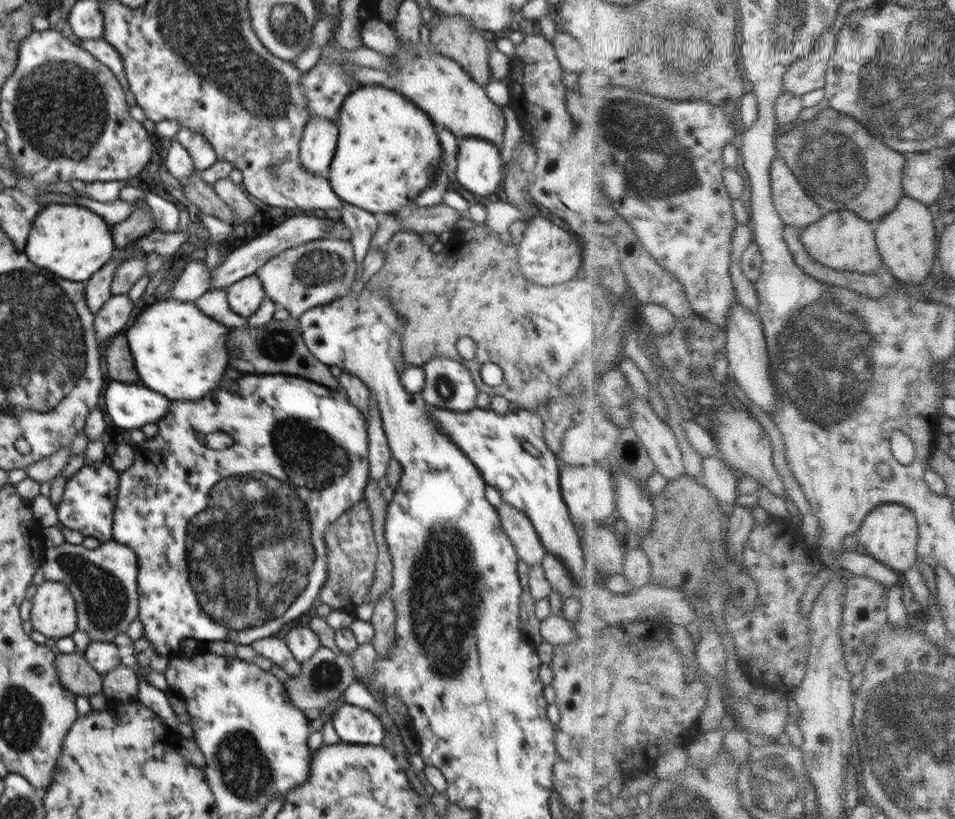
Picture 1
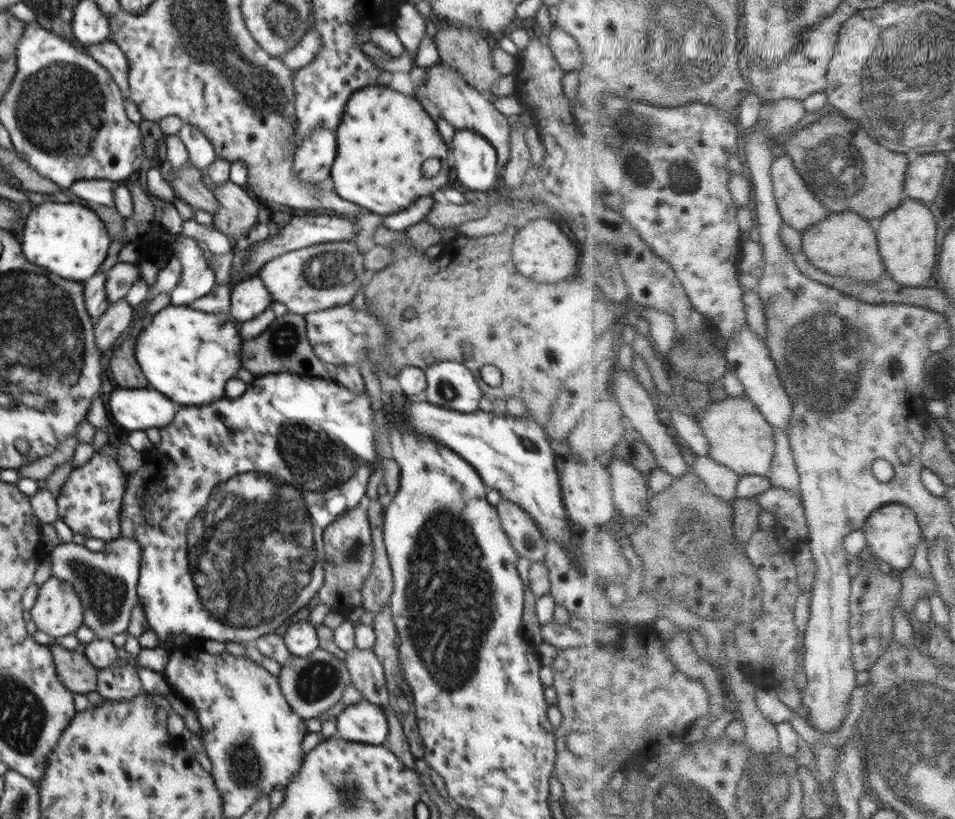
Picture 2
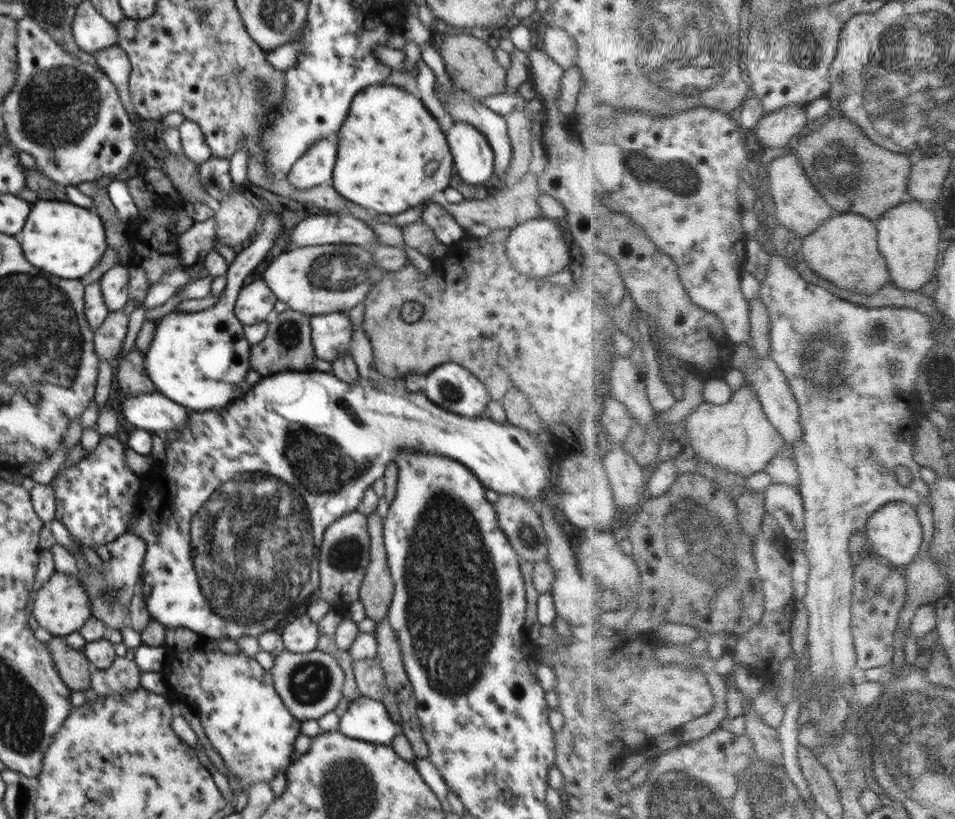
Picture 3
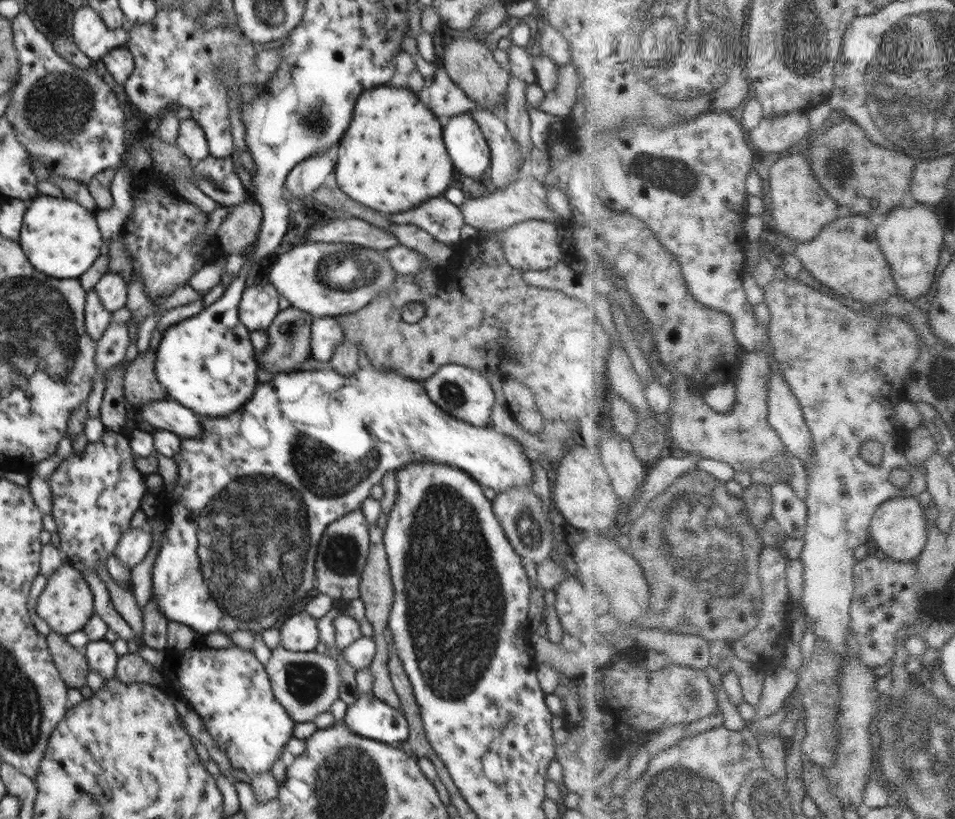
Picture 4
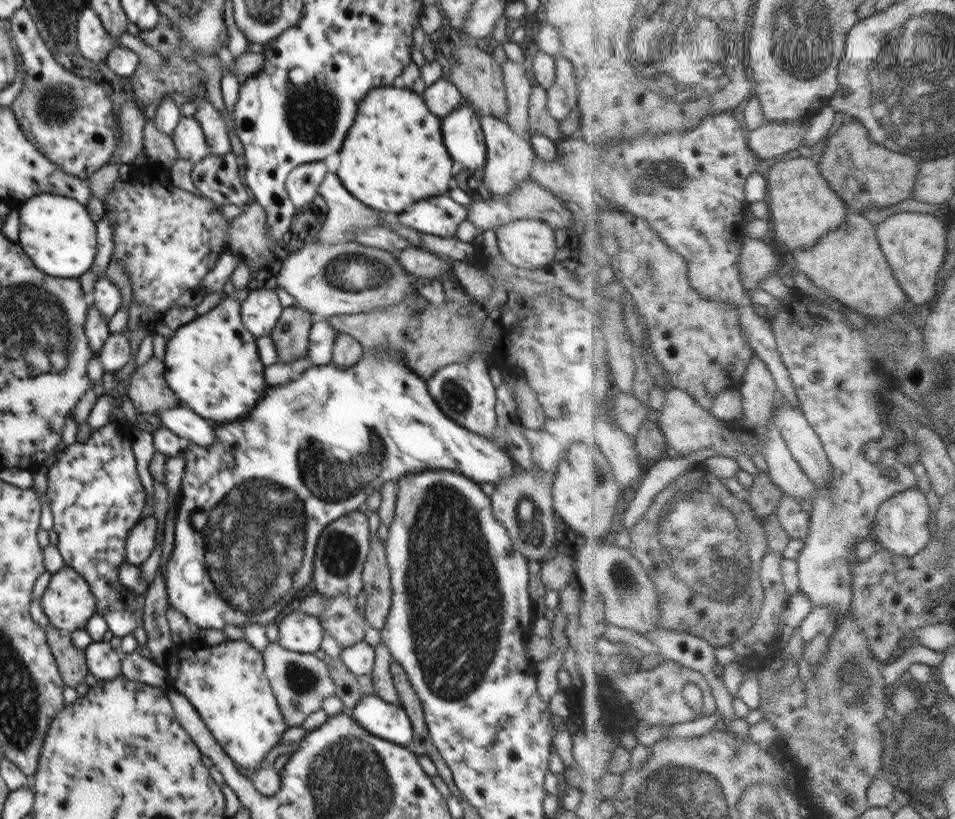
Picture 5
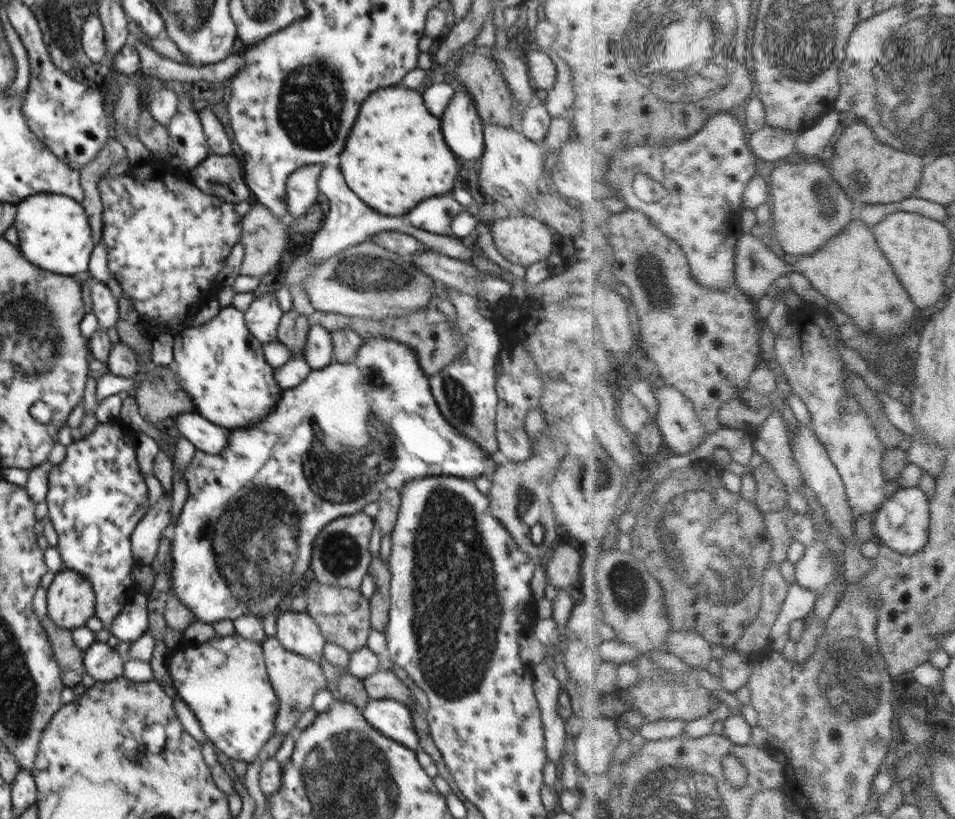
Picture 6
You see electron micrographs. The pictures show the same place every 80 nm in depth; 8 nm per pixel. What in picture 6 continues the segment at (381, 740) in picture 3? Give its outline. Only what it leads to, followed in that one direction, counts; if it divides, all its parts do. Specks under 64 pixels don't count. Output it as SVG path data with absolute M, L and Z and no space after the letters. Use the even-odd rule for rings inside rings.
M370 699L361 709L364 718L384 736L415 751L419 736L411 710L396 699Z

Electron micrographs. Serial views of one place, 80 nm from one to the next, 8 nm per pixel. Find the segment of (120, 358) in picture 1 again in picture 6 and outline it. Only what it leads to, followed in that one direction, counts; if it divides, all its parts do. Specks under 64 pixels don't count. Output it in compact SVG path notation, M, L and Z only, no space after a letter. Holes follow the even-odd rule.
M152 365L135 392L140 415L150 423L174 419L182 413L196 413L191 396L178 386L168 366Z

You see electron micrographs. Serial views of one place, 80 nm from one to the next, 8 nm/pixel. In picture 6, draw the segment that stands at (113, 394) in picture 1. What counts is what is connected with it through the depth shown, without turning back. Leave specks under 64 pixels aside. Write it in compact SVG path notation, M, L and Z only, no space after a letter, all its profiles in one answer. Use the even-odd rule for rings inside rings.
M182 413L173 419L182 436L186 437L198 452L220 454L229 442L229 429L210 423L197 413Z

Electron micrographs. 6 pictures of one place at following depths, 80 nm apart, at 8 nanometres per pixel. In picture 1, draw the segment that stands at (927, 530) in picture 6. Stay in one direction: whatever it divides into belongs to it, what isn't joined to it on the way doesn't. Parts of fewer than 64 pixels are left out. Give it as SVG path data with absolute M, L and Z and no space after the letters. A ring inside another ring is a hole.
M884 503L866 517L858 533L860 542L874 557L904 574L919 562L918 547L921 538L921 525L914 509L902 503Z

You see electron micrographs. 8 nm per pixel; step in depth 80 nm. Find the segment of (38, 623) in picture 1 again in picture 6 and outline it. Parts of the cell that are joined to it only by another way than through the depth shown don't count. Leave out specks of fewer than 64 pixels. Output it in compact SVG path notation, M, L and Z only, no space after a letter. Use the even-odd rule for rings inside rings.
M62 569L56 573L47 588L47 616L56 626L69 631L85 627L87 620L95 616L95 592L91 582L72 569Z

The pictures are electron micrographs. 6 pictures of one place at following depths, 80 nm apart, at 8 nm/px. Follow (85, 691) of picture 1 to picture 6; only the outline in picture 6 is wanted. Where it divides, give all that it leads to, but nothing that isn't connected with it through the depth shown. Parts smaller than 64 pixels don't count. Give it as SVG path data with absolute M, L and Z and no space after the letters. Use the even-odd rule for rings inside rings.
M44 616L41 624L53 648L64 686L76 686L86 674L83 665L84 650L75 645L71 631L56 626L48 616Z

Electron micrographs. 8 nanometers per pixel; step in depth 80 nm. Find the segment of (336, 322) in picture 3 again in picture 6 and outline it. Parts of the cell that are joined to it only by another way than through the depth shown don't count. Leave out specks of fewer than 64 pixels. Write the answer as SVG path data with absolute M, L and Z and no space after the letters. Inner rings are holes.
M322 325L310 326L305 349L300 355L310 366L311 371L321 370L334 363L331 331Z

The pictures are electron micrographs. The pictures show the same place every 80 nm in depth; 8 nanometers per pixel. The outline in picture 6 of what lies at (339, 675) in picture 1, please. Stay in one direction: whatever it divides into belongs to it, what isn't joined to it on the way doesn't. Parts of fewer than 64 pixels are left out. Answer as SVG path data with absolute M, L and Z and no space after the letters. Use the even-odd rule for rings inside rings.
M267 636L261 645L270 682L280 701L274 730L276 734L285 736L288 732L295 732L294 726L298 722L300 714L306 712L310 707L312 708L312 698L316 691L320 688L327 689L328 678L320 663L286 650L275 636Z

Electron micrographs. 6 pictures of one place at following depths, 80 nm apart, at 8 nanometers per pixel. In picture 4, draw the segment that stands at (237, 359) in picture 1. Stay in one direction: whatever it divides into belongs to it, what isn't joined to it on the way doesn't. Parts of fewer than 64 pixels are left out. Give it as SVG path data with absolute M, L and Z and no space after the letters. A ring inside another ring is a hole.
M287 307L276 315L273 323L265 331L268 339L266 351L255 359L262 370L268 370L272 374L292 372L300 370L302 363L311 357L311 324L314 316L296 307Z

